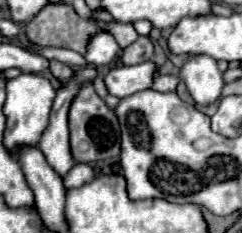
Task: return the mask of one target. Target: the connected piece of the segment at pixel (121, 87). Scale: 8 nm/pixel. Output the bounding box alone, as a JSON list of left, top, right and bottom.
[105,60,159,98]

